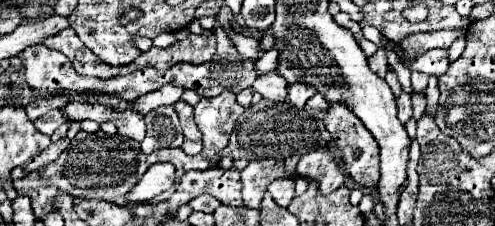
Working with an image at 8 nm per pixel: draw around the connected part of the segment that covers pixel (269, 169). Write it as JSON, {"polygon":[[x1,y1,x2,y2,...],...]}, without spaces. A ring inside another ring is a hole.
{"polygon":[[252,160,242,170,242,196,248,208,258,208,268,184,276,178,286,176,284,162,276,160]]}

